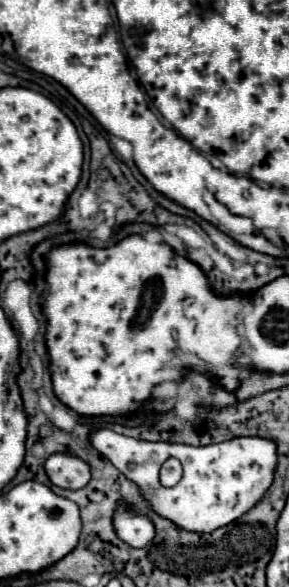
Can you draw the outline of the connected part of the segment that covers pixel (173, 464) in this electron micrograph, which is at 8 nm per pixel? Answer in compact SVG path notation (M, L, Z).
M169 458L163 466L163 482L179 482L181 480L181 462L177 458Z

